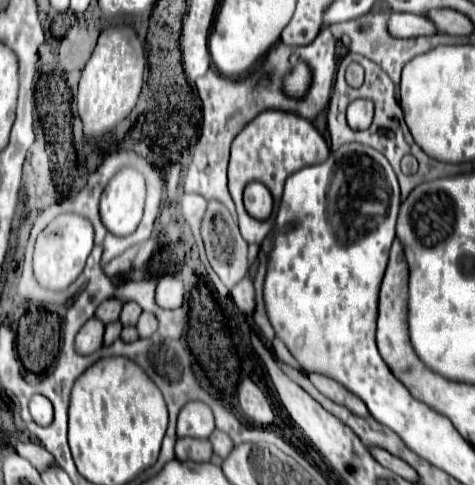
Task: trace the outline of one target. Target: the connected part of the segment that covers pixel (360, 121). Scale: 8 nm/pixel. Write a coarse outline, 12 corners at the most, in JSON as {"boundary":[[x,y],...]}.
{"boundary":[[354,100],[346,112],[354,130],[366,130],[372,124],[374,104]]}

